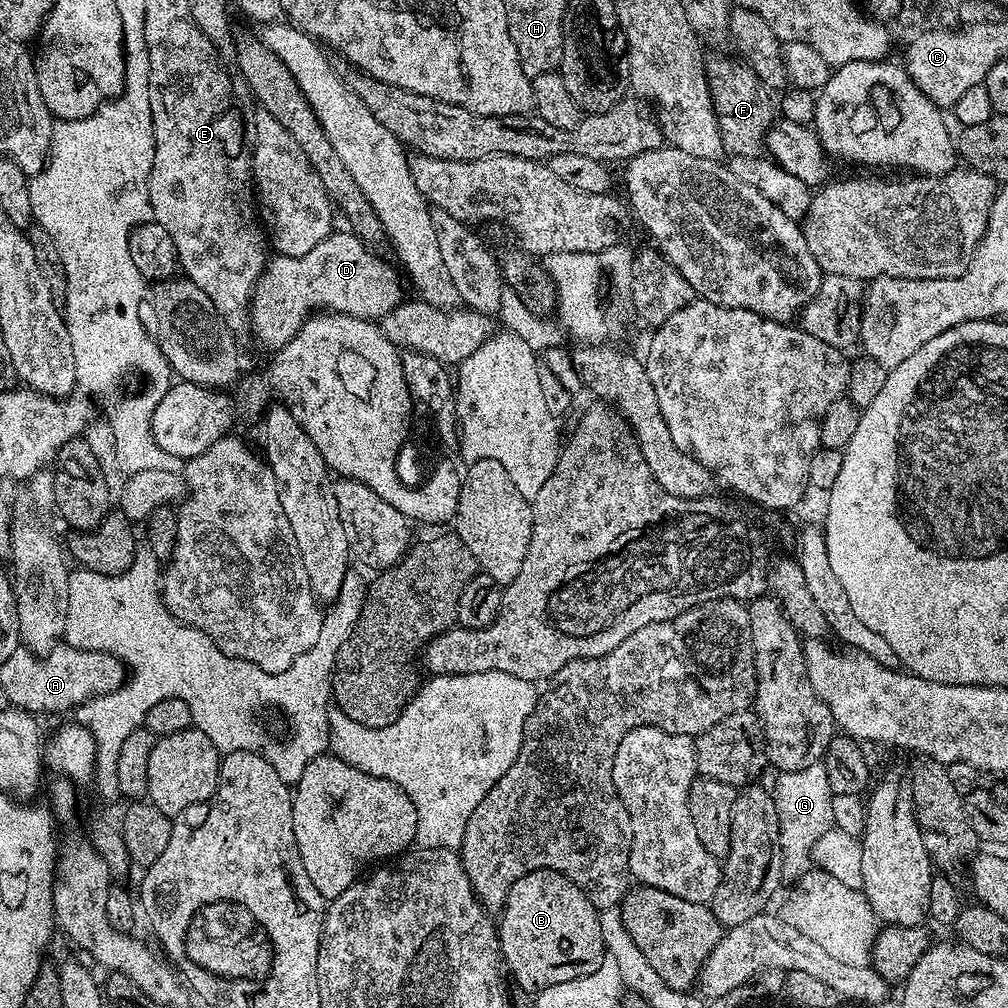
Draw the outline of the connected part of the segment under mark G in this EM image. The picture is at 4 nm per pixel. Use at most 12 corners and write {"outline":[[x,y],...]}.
{"outline":[[780,774],[784,871],[809,871],[833,831],[833,795],[822,774]]}

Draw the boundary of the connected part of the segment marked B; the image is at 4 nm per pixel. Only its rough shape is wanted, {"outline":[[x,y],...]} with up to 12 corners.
{"outline":[[518,878],[500,955],[524,994],[594,974],[606,955],[588,893]]}

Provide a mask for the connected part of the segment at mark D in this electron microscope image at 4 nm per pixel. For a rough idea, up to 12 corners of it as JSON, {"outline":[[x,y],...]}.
{"outline":[[351,231],[276,254],[250,297],[279,350],[313,314],[376,322],[401,273]]}

